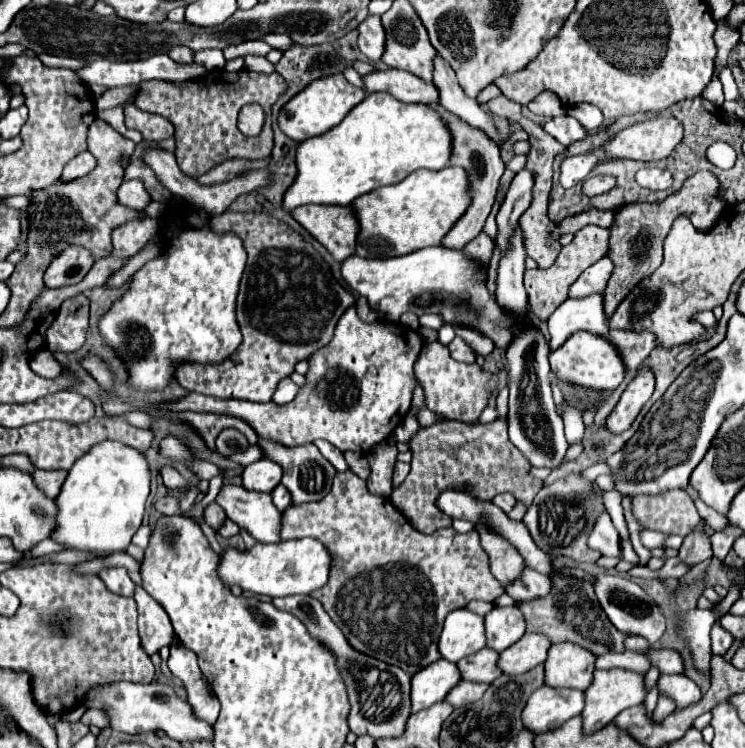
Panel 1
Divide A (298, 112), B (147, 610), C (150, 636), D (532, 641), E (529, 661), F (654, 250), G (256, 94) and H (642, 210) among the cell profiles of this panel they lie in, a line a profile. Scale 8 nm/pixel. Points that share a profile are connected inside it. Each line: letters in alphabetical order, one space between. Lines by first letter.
A
B C
D E
F H
G

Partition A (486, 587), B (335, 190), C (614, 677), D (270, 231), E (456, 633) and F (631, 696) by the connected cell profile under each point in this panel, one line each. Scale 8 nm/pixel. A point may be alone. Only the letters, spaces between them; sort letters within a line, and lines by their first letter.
A
B
C F
D
E

